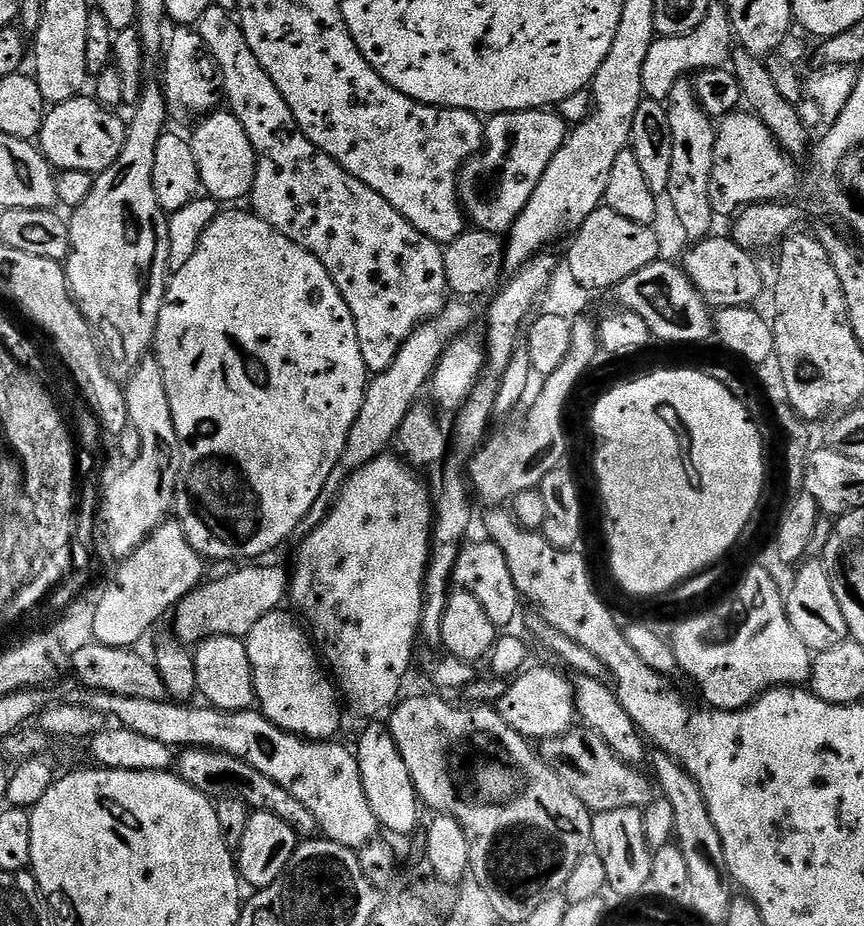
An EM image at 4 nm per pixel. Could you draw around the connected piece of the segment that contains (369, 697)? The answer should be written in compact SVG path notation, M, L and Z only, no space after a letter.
M381 454L366 462L366 466L351 473L339 485L337 492L340 493L332 508L330 504L324 519L301 542L296 561L290 567L288 586L291 607L306 625L347 707L349 704L354 711L372 716L368 718L379 717L376 715L383 708L391 709L397 703L400 687L408 676L412 651L420 636L424 575L434 527L434 500L430 494L428 497L423 482L416 477L419 475L399 455L388 455Z

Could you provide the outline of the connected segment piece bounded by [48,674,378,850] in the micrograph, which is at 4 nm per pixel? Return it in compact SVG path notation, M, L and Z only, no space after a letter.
M72 674L49 685L48 696L60 696L53 705L87 706L106 718L117 718L115 721L121 727L132 728L136 733L157 739L171 748L205 747L238 757L266 778L278 782L282 790L290 790L290 794L294 794L294 798L314 814L319 831L342 846L355 850L377 839L376 815L374 810L370 810L356 753L349 745L347 748L344 744L336 744L335 739L309 740L306 736L287 732L252 708L230 712L211 706L196 708L194 704L173 700L153 702L146 698L114 695L85 687Z

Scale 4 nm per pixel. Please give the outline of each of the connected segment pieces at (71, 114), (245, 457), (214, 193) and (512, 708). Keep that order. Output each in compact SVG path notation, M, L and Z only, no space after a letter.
M81 94L75 96L73 100L51 105L47 109L44 125L38 137L38 147L53 169L60 172L82 170L83 172L99 174L110 166L114 166L118 154L122 154L122 146L126 138L126 124L123 119L120 121L112 112L115 111L111 107L98 103L88 94Z
M236 210L217 211L214 222L210 222L210 226L206 226L206 230L198 242L198 250L194 250L194 255L191 256L190 262L186 262L186 266L177 268L171 273L168 286L164 290L162 310L158 314L154 355L157 362L162 366L162 378L166 378L166 398L170 398L170 414L174 414L174 430L178 434L178 442L180 443L180 459L182 463L180 465L180 474L176 477L175 519L179 520L182 530L190 542L190 546L194 546L194 550L209 561L256 562L259 561L256 560L259 556L264 556L267 552L274 551L300 523L303 525L307 521L312 507L315 504L321 503L322 497L320 495L323 494L324 487L329 487L332 472L336 469L336 465L340 463L340 455L344 453L344 448L348 444L350 426L354 426L354 422L358 418L358 410L362 410L362 402L368 389L370 373L366 362L362 358L362 346L358 346L358 330L354 326L354 314L350 314L350 306L346 306L346 298L342 298L338 286L334 286L334 278L330 278L326 266L322 266L322 262L318 262L318 258L314 258L314 254L310 254L310 250L298 246L298 242L286 238L286 234L274 230L274 226L270 226L262 217L256 215L255 212L251 210L245 210L245 212L232 211Z
M217 110L199 121L194 131L190 143L194 162L198 162L201 189L224 206L235 205L235 200L247 201L256 177L256 151L250 138L246 138L246 130L242 130L242 122L231 110Z
M531 668L521 671L509 683L506 694L498 701L498 711L511 728L518 730L518 734L543 742L573 727L578 716L576 693L573 681L567 680L563 671L560 673L552 668Z

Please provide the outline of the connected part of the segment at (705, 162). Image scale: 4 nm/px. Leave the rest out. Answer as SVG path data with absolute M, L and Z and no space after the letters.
M687 79L680 80L670 90L666 107L669 114L671 136L671 165L666 199L672 203L672 212L680 223L680 228L689 236L689 241L705 240L713 235L712 220L714 213L710 206L710 174L714 170L714 146L716 145L717 125L713 117L707 116L696 97L695 87Z

